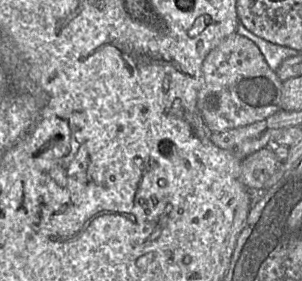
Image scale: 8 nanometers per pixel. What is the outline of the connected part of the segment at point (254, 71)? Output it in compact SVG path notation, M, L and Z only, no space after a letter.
M234 32L205 57L197 107L211 132L226 131L263 120L281 110L282 81L267 64L258 46Z

